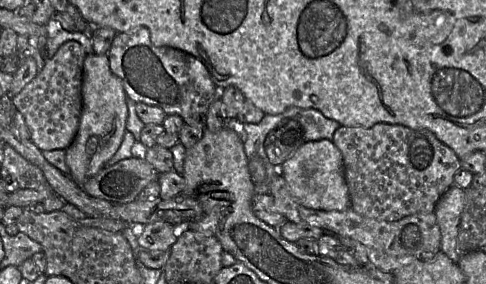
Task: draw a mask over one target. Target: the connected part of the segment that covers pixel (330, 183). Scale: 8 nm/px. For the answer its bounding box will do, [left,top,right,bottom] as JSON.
[278,140,350,211]

